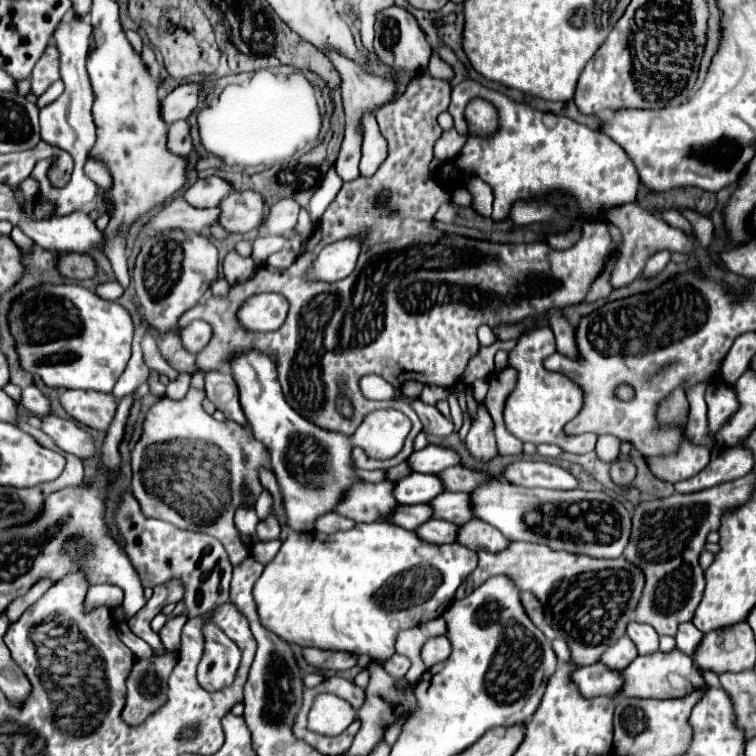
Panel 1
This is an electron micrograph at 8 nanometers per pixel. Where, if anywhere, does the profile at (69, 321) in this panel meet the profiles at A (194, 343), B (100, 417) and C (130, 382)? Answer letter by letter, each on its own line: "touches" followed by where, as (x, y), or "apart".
A: apart
B: touches (89, 389)
C: touches (128, 361)

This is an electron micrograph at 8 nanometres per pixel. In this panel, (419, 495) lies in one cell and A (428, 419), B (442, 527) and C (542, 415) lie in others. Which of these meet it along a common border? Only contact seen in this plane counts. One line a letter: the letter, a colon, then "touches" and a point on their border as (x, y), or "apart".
A: apart
B: apart
C: apart

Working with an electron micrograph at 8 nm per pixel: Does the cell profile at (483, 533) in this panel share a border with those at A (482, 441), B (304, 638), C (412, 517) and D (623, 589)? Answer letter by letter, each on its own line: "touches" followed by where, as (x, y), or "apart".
A: apart
B: touches (467, 547)
C: apart
D: touches (495, 552)

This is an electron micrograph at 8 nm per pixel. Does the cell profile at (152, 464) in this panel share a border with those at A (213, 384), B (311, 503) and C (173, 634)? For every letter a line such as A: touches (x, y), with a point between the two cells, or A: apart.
A: touches (236, 423)
B: touches (261, 443)
C: apart

